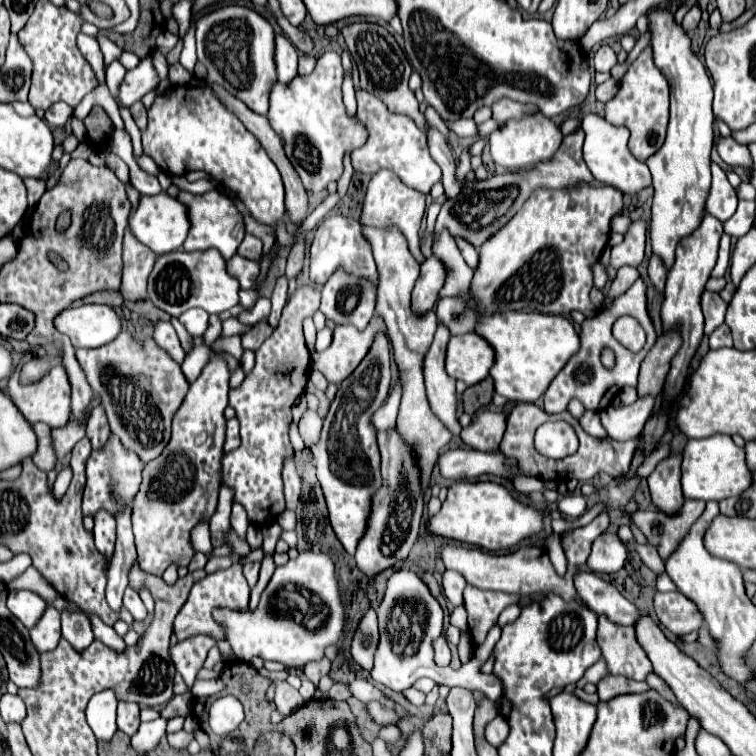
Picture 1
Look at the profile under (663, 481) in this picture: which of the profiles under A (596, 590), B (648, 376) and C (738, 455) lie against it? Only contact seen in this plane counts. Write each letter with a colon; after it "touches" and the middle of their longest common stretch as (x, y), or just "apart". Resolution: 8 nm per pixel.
A: apart
B: apart
C: touches (681, 475)

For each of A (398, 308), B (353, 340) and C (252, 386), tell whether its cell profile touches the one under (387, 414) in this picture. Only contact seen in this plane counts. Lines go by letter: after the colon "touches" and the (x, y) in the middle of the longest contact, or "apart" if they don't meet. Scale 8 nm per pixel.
A: touches (399, 403)
B: apart
C: apart

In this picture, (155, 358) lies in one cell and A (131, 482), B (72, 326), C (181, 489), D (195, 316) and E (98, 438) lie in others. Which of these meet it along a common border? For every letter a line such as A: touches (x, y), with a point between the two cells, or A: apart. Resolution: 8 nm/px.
A: touches (127, 448)
B: touches (103, 344)
C: touches (171, 426)
D: apart
E: touches (106, 418)

